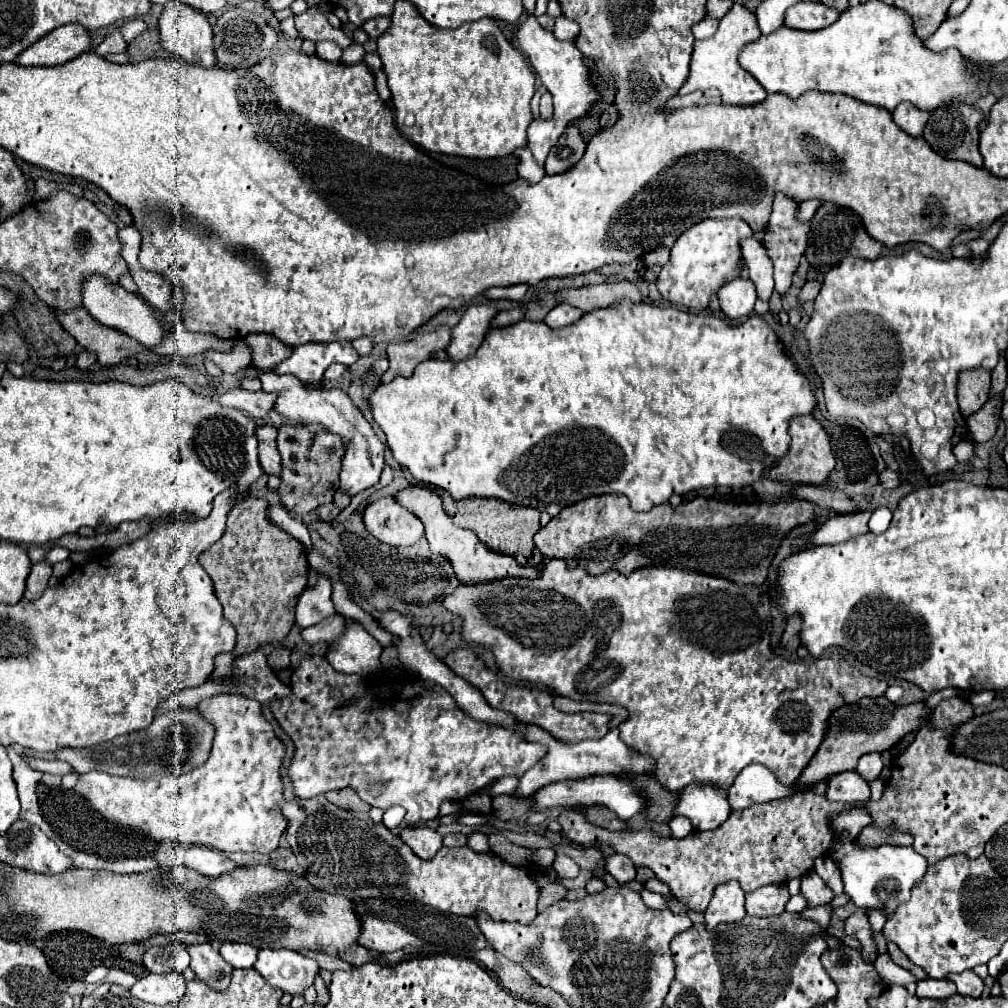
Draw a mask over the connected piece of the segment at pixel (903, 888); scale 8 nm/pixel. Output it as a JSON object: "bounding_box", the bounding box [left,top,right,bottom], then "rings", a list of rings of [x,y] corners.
{"bounding_box":[832,839,928,913],"rings":[[[850,839],[834,841],[832,857],[840,863],[844,889],[860,909],[880,909],[894,913],[902,901],[910,899],[910,893],[918,881],[926,875],[928,861],[918,855],[912,847],[890,847],[882,845],[876,849],[858,849],[860,845]]]}

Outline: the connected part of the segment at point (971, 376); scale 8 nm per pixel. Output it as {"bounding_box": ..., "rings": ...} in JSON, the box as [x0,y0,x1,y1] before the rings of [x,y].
{"bounding_box":[958,369,990,417],"rings":[[[976,369],[960,375],[958,381],[958,405],[964,417],[970,417],[988,401],[990,391],[990,371]]]}

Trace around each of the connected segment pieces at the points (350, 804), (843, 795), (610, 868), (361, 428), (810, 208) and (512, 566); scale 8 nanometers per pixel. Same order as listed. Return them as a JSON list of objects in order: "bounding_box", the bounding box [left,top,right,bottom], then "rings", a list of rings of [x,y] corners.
[{"bounding_box":[326,789,370,811],"rings":[[[334,789],[330,793],[326,793],[326,799],[346,811],[368,811],[370,805],[366,805],[352,789]]]},{"bounding_box":[826,771,870,803],"rings":[[[844,771],[828,779],[826,799],[840,803],[864,803],[870,797],[868,783],[856,771]]]},{"bounding_box":[606,855,636,883],"rings":[[[614,855],[610,859],[606,859],[606,871],[618,881],[618,883],[628,883],[636,877],[636,867],[632,865],[632,861],[624,855]]]},{"bounding_box":[240,365,384,497],"rings":[[[254,365],[240,369],[240,375],[248,375],[256,371],[256,377],[262,383],[262,391],[276,393],[278,399],[274,403],[274,411],[282,417],[286,425],[322,425],[328,433],[334,433],[344,443],[344,457],[342,457],[342,471],[340,471],[340,489],[350,497],[358,491],[364,491],[378,483],[380,473],[384,469],[384,443],[374,433],[372,425],[364,419],[360,409],[352,403],[352,399],[342,389],[310,389],[300,383],[296,377],[278,375],[274,371],[260,371]]]},{"bounding_box":[796,201,820,223],"rings":[[[804,201],[804,203],[798,207],[798,215],[796,215],[798,221],[800,221],[800,223],[808,223],[808,221],[814,217],[818,205],[820,205],[820,201]]]},{"bounding_box":[394,487,536,583],"rings":[[[408,487],[402,489],[394,495],[394,499],[404,507],[410,509],[412,513],[416,513],[416,517],[422,519],[424,527],[426,527],[426,539],[430,543],[430,551],[434,555],[442,555],[444,559],[450,561],[454,575],[460,581],[472,581],[472,583],[482,583],[482,581],[494,581],[494,579],[502,579],[502,577],[534,577],[536,569],[518,563],[514,557],[496,553],[492,549],[488,549],[484,543],[480,543],[480,539],[476,537],[474,531],[468,529],[460,529],[456,527],[450,517],[446,515],[444,507],[442,507],[442,499],[428,487]]]}]

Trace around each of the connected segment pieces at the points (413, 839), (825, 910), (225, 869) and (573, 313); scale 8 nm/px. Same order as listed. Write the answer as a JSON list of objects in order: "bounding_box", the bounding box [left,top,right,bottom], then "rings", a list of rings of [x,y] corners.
[{"bounding_box":[402,827,442,859],"rings":[[[406,827],[402,829],[402,841],[406,841],[410,849],[422,859],[432,859],[442,847],[442,835],[436,829]]]},{"bounding_box":[800,905,832,933],"rings":[[[822,905],[822,907],[812,907],[812,909],[804,909],[800,913],[802,919],[810,919],[810,921],[818,921],[818,925],[822,925],[822,933],[828,933],[826,931],[826,925],[830,921],[830,913],[832,909],[828,905]]]},{"bounding_box":[184,847,238,877],"rings":[[[206,847],[186,849],[184,863],[190,869],[194,869],[206,877],[220,877],[238,867],[238,863],[228,859],[222,851],[214,851],[214,849],[206,849]]]},{"bounding_box":[544,303,584,327],"rings":[[[560,303],[560,305],[556,305],[556,307],[546,315],[544,323],[546,323],[548,327],[566,327],[566,325],[570,325],[570,323],[576,323],[582,315],[584,315],[584,313],[582,313],[580,309],[570,307],[570,305],[566,305],[566,303]]]}]

